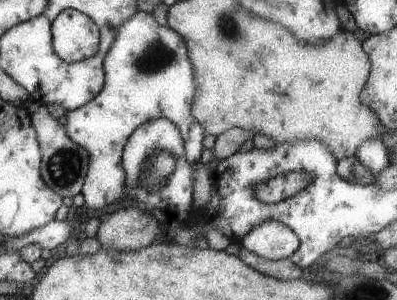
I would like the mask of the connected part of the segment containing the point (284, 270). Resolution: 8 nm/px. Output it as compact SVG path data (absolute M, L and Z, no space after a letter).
M241 240L238 241L240 245L239 258L244 260L244 264L253 267L261 274L276 279L299 279L304 276L304 271L300 266L293 264L290 257L280 261L272 261L256 254L250 253L242 244Z

